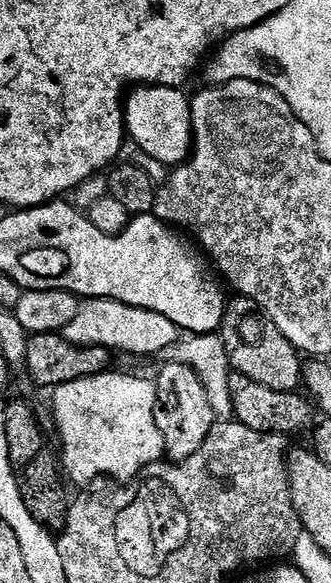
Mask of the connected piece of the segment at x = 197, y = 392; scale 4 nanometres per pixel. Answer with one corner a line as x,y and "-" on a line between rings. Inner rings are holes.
164,362
163,368
159,371
159,376
154,376
155,384
155,420
157,429
161,429
163,438
163,450
166,458
172,463
180,463
201,445
205,445
205,437
216,425
213,405
209,405
209,396
205,393
205,385
201,385
201,377
189,365
180,363

